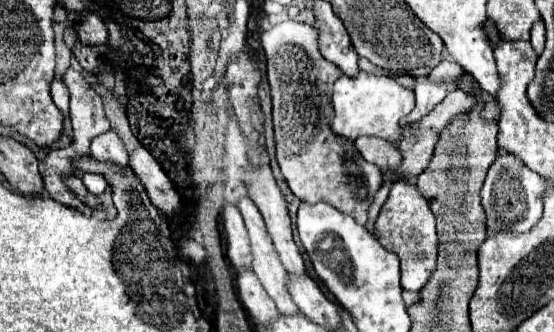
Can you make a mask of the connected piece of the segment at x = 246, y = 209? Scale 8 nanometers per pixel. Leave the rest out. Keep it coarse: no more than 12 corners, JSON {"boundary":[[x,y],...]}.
{"boundary":[[249,198],[239,200],[253,272],[281,314],[295,314],[287,270]]}

